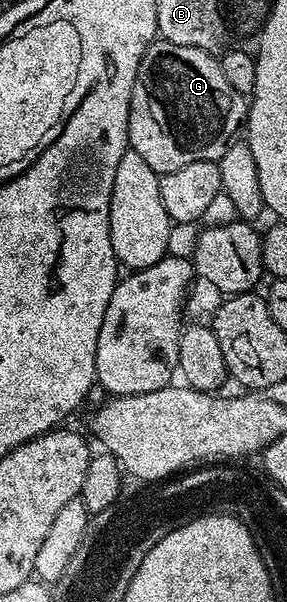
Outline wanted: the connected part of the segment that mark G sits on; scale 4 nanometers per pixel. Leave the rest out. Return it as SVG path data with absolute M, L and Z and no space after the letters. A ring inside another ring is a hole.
M157 39L148 48L146 55L142 55L142 63L134 79L128 112L128 143L159 174L178 171L178 167L187 167L189 163L218 162L237 136L235 133L239 129L241 132L248 107L245 94L230 87L230 82L222 75L219 60L213 54L198 47L178 47L178 43Z

